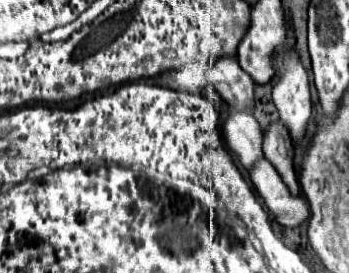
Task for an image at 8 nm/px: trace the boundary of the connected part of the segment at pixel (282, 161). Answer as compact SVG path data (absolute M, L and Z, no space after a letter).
M275 122L267 128L263 136L263 152L265 152L265 158L281 174L281 180L289 186L289 192L299 194L299 182L297 182L297 172L293 164L293 142L281 122Z

